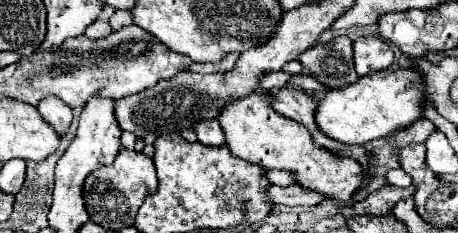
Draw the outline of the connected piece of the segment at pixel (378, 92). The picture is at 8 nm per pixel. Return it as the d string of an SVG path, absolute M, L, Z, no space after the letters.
M413 68L377 72L377 76L359 78L355 84L331 90L317 106L315 122L319 130L343 144L365 144L375 138L389 138L393 132L421 118L425 86Z

